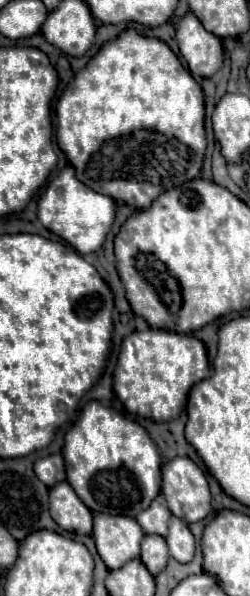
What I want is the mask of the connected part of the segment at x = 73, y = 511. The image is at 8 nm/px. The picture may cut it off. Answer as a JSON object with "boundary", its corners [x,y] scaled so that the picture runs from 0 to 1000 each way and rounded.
{"boundary":[[[276,810],[220,814],[196,824],[196,861],[244,888],[364,898],[364,857],[292,827]]]}

